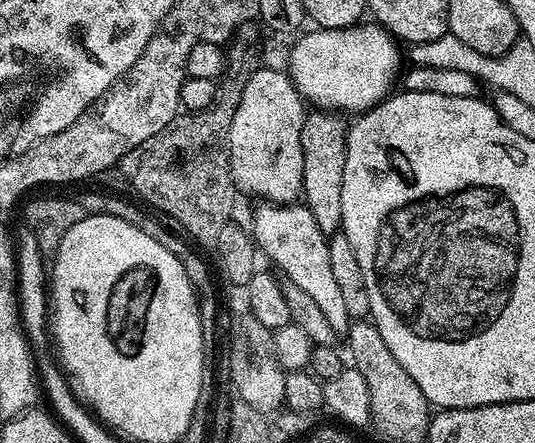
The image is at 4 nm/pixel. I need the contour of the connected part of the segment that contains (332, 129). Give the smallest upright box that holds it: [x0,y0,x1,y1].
[302,111,349,235]

